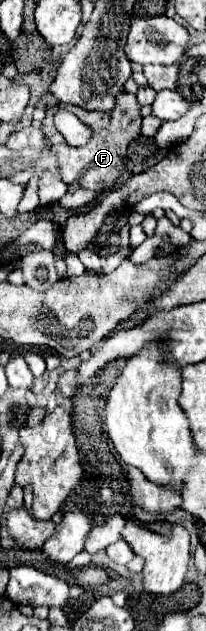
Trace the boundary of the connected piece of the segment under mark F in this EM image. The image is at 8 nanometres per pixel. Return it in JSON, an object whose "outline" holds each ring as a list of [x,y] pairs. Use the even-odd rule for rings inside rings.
{"outline":[[[120,92],[120,96],[116,96],[116,108],[112,108],[112,112],[84,112],[84,108],[76,108],[72,104],[60,104],[64,108],[68,108],[70,112],[74,112],[84,124],[94,128],[94,136],[86,146],[70,146],[64,136],[56,130],[54,126],[54,108],[46,110],[46,118],[42,122],[42,130],[46,134],[46,138],[52,142],[54,152],[58,154],[58,162],[60,162],[60,172],[62,172],[62,180],[118,180],[118,176],[124,172],[126,166],[126,146],[140,136],[140,104],[136,100],[134,94],[128,92]],[[72,168],[80,168],[80,172],[76,174]]]}

